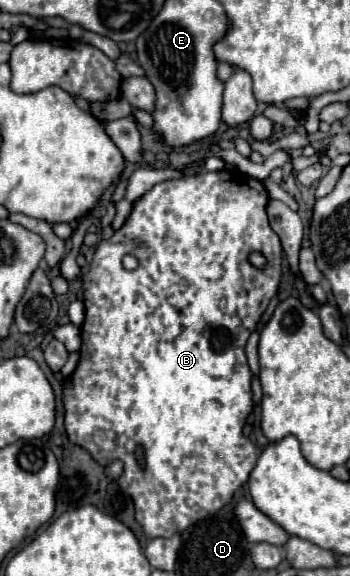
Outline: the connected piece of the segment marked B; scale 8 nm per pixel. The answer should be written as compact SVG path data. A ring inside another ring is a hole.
M195 172L185 174L183 178L171 178L165 182L155 184L151 190L147 190L139 200L135 200L133 210L125 224L109 238L99 242L93 260L89 264L87 274L81 278L83 288L83 304L85 304L85 322L81 326L81 360L77 370L73 372L71 380L63 386L63 400L67 408L65 416L65 430L73 444L83 446L91 452L91 456L107 464L111 458L121 458L125 462L125 472L117 480L123 492L131 492L129 496L135 502L135 518L143 526L145 534L149 538L171 538L175 532L185 532L191 524L219 512L227 502L231 502L233 492L243 486L255 468L255 462L259 458L259 450L255 444L251 444L249 438L243 436L243 424L251 412L253 404L253 392L251 392L251 372L247 366L245 356L245 342L249 334L255 330L259 318L267 310L271 298L279 290L281 280L281 240L271 230L269 218L267 218L267 202L269 194L263 186L263 182L245 176L241 172ZM251 252L261 252L267 258L265 268L255 268L249 262ZM125 254L133 254L139 260L139 266L135 270L125 270L121 260ZM137 446L143 446L145 450L145 464L139 464L135 458Z

